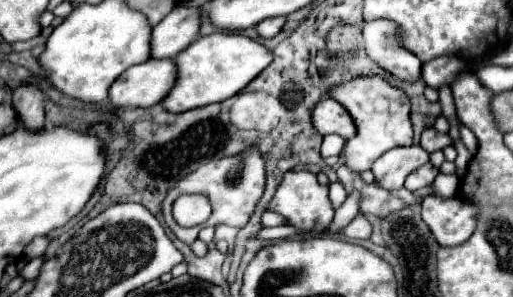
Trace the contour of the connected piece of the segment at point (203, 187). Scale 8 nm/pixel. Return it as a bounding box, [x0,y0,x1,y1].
[162,145,266,245]

